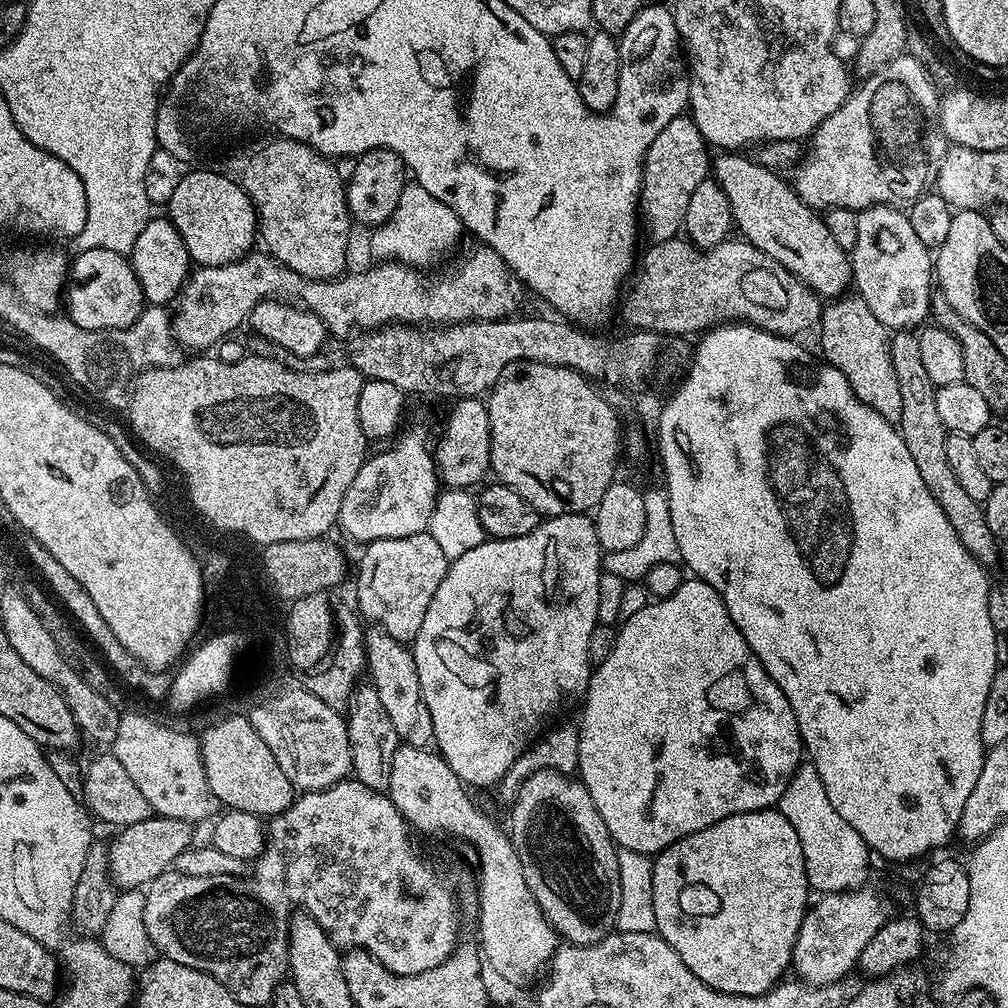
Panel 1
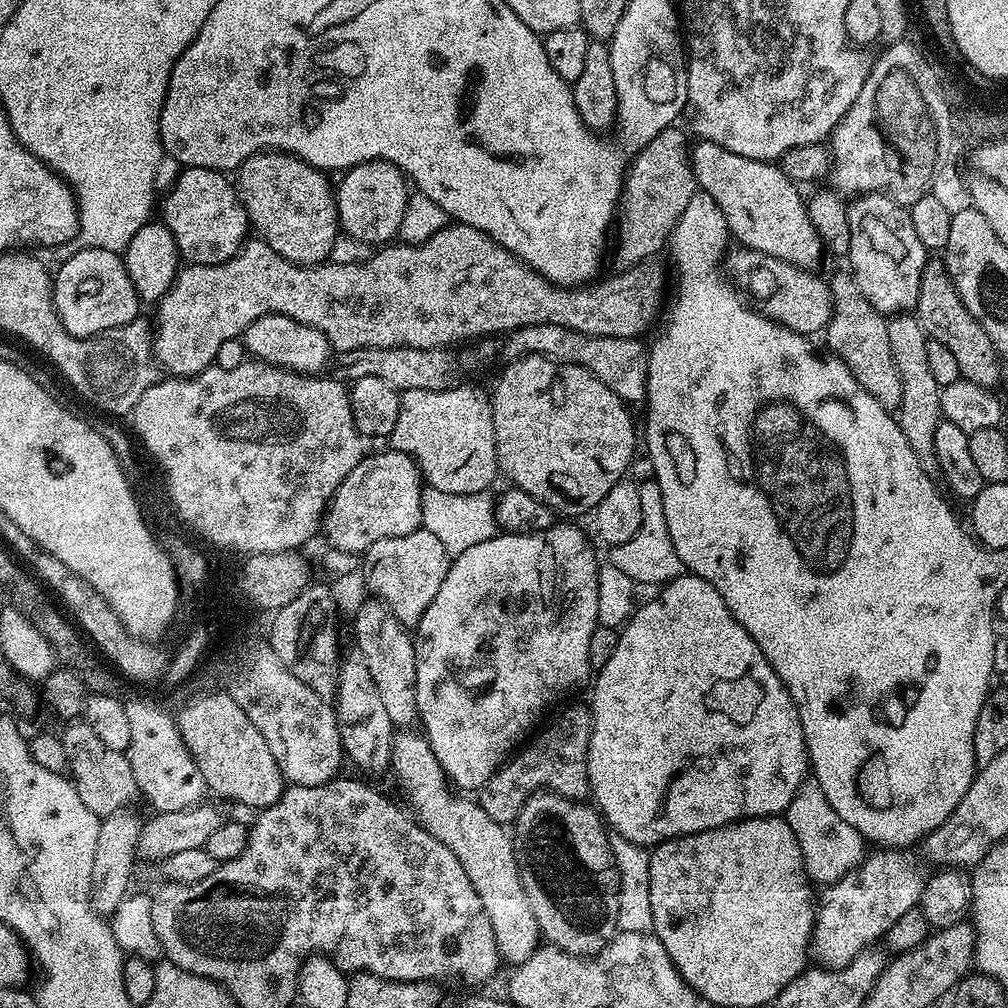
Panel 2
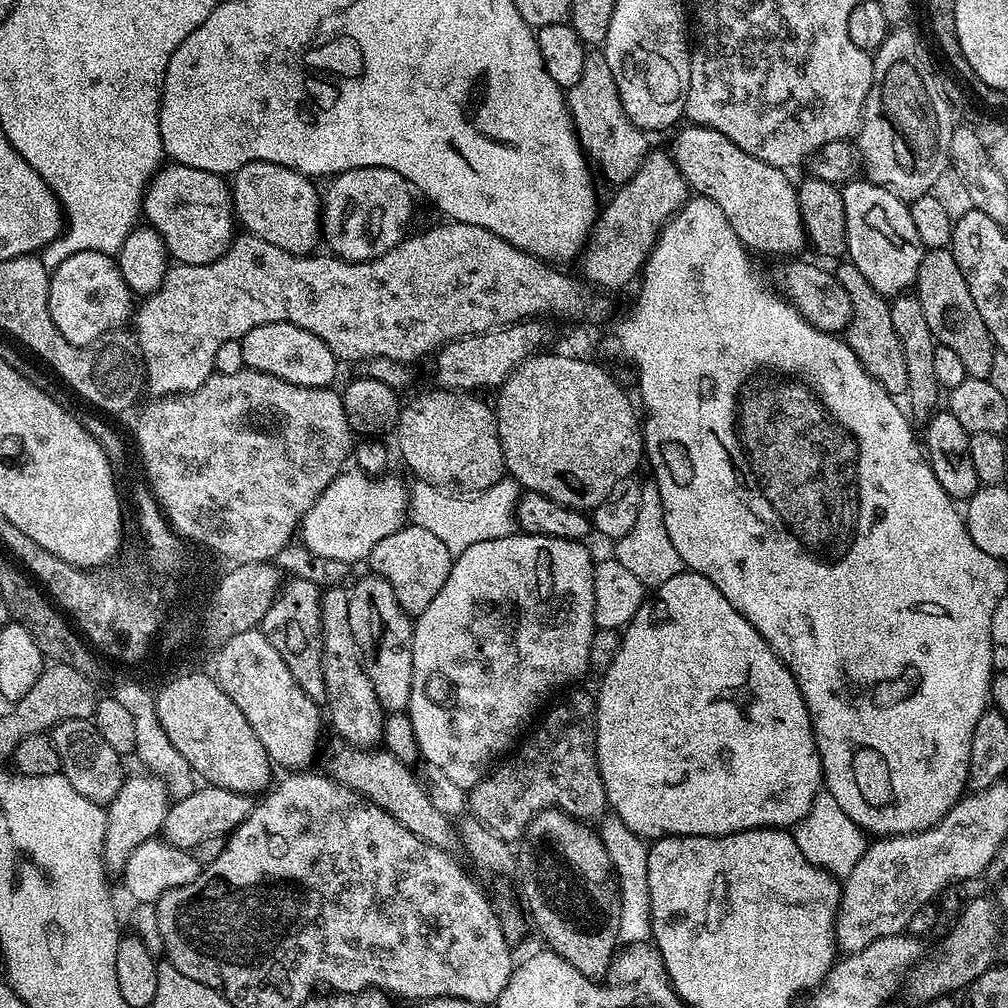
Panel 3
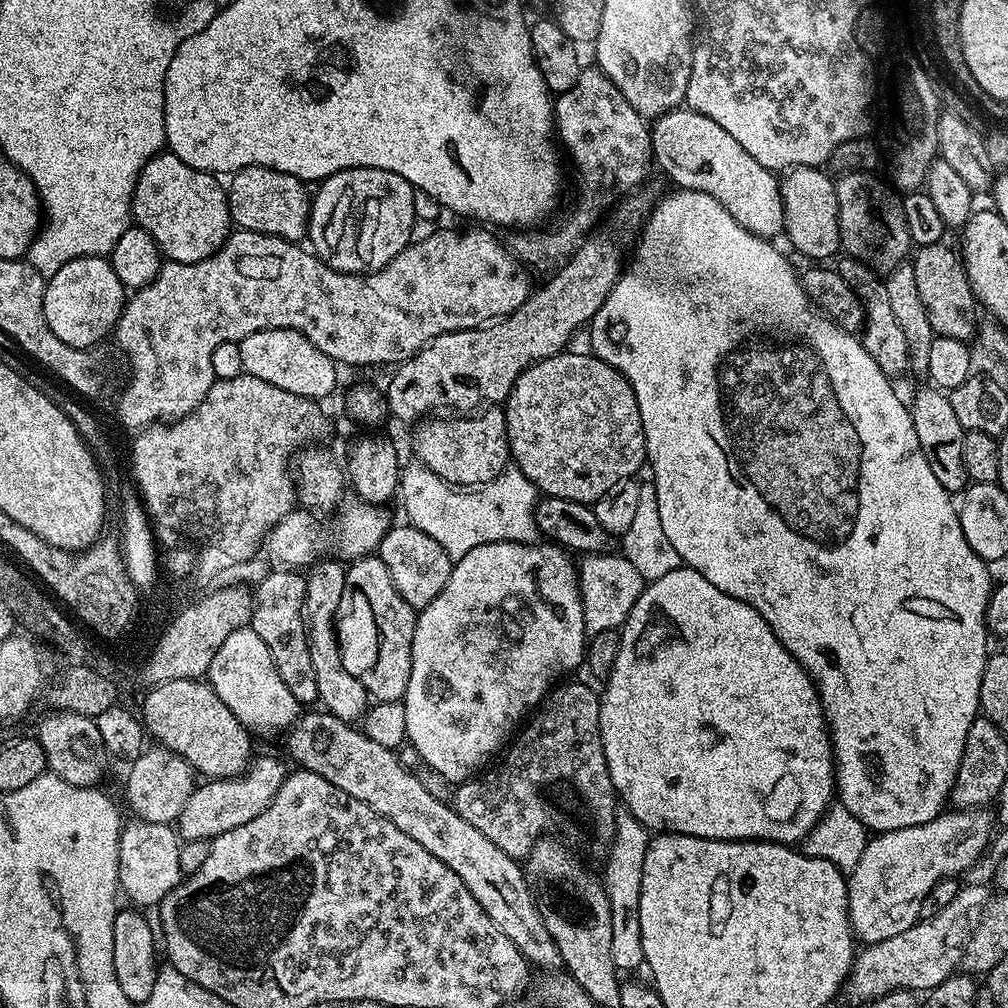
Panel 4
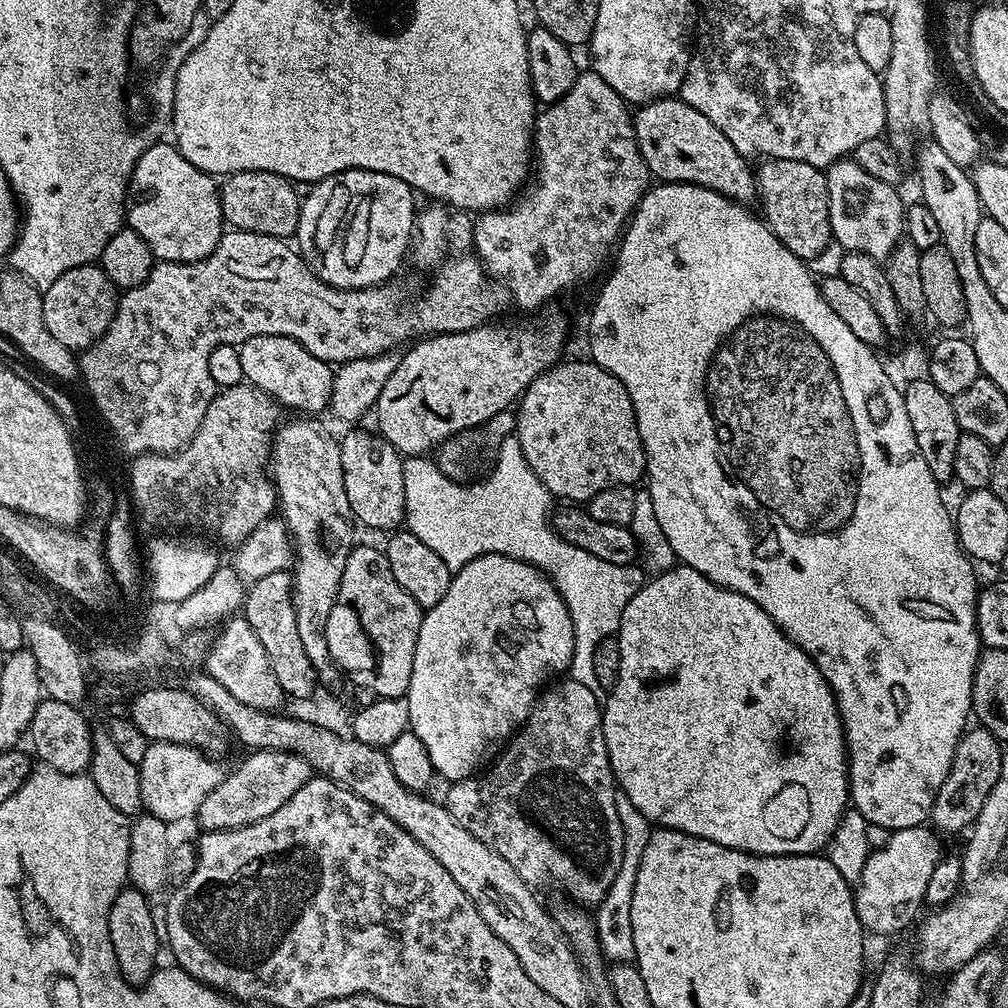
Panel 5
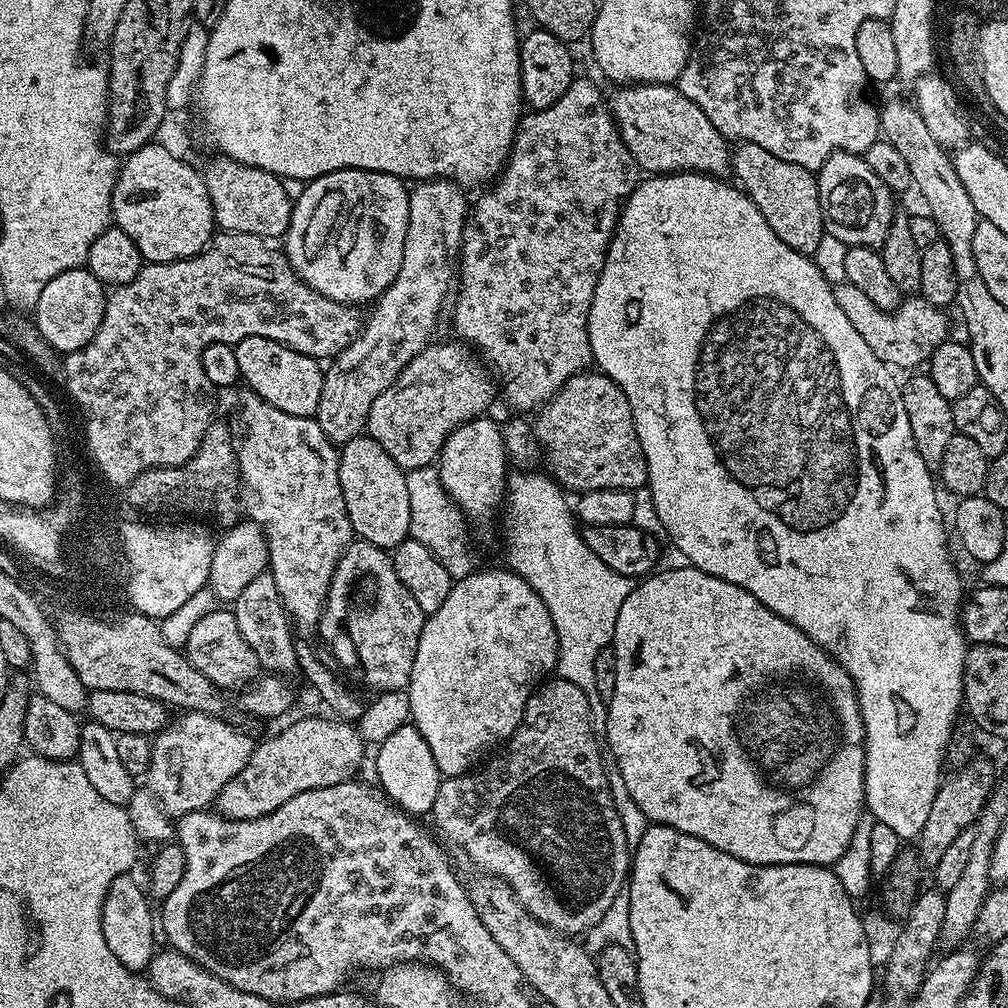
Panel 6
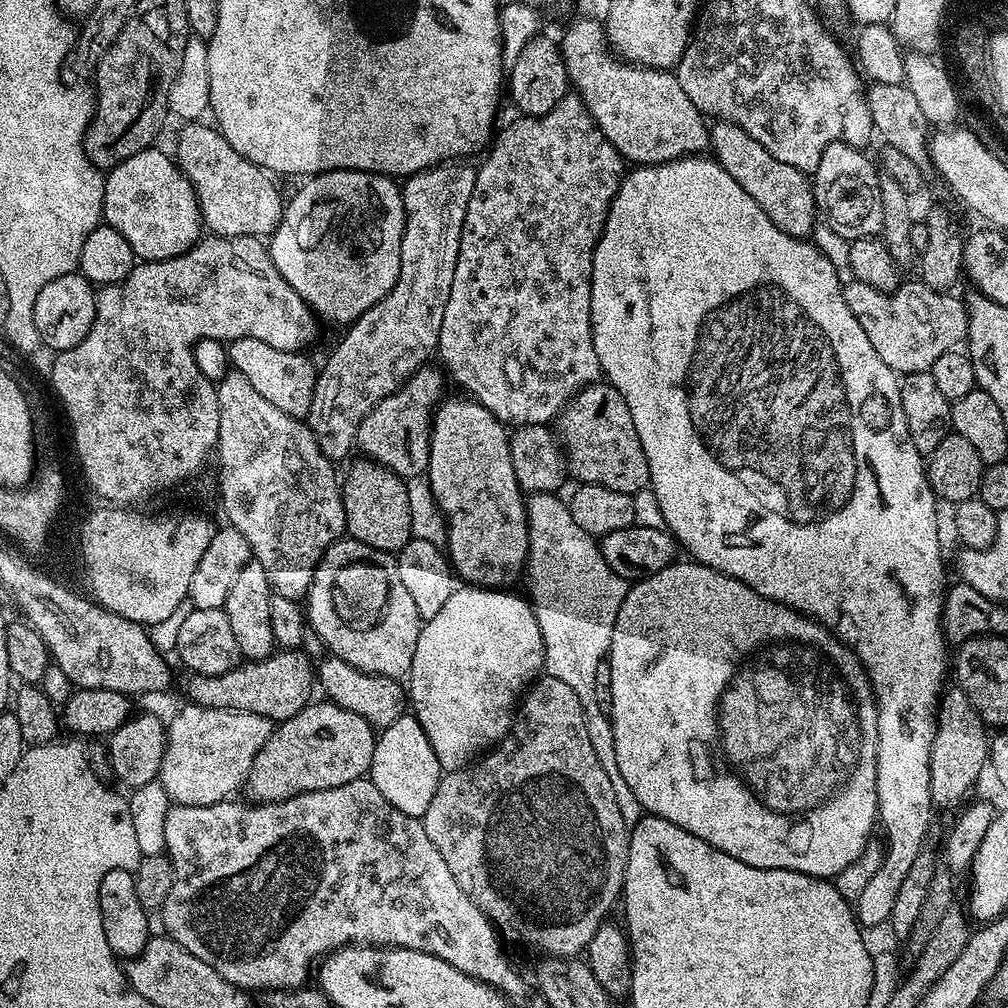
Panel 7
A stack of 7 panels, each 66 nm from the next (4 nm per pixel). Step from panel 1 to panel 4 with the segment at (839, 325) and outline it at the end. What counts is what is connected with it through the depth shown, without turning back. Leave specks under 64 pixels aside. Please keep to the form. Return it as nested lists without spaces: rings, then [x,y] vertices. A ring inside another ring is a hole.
[[[847,254],[841,255],[835,261],[834,267],[840,277],[856,291],[856,297],[864,308],[862,343],[866,354],[870,354],[870,358],[878,362],[878,366],[889,378],[897,378],[896,376],[902,375],[904,371],[907,373],[910,365],[906,338],[902,334],[902,329],[898,327],[898,322],[894,322],[894,310],[890,307],[890,297],[886,294],[884,280],[878,278],[875,268],[870,268]]]

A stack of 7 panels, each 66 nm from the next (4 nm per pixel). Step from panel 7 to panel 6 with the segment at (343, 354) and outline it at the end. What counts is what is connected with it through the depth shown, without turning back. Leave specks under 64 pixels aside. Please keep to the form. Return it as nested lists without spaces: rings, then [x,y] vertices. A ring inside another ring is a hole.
[[[426,180],[409,191],[402,266],[394,282],[371,305],[372,313],[369,316],[367,313],[354,342],[334,357],[324,374],[322,398],[318,398],[314,419],[333,444],[341,446],[365,431],[374,398],[391,386],[420,351],[433,343],[432,331],[440,307],[448,296],[448,287],[454,284],[460,239],[470,211],[470,200],[464,197],[464,192],[461,185],[450,180]]]

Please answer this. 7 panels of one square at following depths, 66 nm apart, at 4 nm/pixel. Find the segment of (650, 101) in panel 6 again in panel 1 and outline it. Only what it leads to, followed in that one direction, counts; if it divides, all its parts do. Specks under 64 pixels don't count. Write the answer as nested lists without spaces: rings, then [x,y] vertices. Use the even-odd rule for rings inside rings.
[[[728,150],[717,156],[720,157],[717,160],[715,157],[710,172],[717,186],[722,190],[722,194],[726,194],[730,202],[735,231],[743,239],[758,246],[762,254],[770,254],[774,262],[786,266],[790,274],[794,274],[806,286],[813,288],[817,296],[835,298],[845,295],[852,284],[852,262],[849,253],[844,252],[842,246],[838,246],[838,242],[834,242],[834,234],[830,234],[826,222],[818,215],[817,209],[806,206],[800,201],[791,183],[785,177],[783,180],[780,177],[783,175],[779,171],[763,168],[756,163],[755,159],[748,157],[747,160],[744,154],[736,150]]]

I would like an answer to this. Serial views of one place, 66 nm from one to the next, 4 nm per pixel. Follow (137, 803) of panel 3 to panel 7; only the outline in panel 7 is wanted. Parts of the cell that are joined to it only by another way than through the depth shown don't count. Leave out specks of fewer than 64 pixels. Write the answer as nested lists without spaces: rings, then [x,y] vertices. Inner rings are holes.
[[[191,702],[166,724],[168,745],[158,781],[172,804],[210,806],[239,793],[254,760],[274,731],[273,721],[249,712],[206,708]]]

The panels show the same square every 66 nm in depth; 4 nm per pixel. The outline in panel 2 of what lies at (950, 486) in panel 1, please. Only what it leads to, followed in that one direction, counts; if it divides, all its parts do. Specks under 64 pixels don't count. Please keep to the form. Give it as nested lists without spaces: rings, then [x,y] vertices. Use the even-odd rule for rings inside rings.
[[[897,314],[888,320],[890,334],[890,354],[894,354],[894,366],[902,378],[902,402],[898,409],[898,419],[902,434],[906,434],[906,442],[910,442],[910,450],[918,454],[918,462],[922,462],[922,470],[936,474],[940,466],[934,452],[934,430],[938,430],[942,419],[940,414],[941,385],[934,382],[934,374],[930,374],[930,358],[926,354],[927,332],[919,320],[912,314]]]

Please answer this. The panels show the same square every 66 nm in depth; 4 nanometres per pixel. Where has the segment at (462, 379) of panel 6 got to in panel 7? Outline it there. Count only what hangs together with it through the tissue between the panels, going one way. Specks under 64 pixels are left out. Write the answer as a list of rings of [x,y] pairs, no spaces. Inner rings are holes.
[[[425,366],[419,368],[414,375],[405,380],[395,392],[391,392],[389,396],[382,402],[378,402],[372,407],[372,412],[366,414],[366,418],[362,418],[362,422],[356,431],[355,447],[360,448],[365,457],[371,461],[376,461],[384,468],[388,468],[396,476],[403,478],[411,478],[414,476],[424,476],[428,470],[428,459],[430,458],[430,442],[428,437],[432,430],[433,415],[441,403],[444,392],[445,373],[439,367]]]

